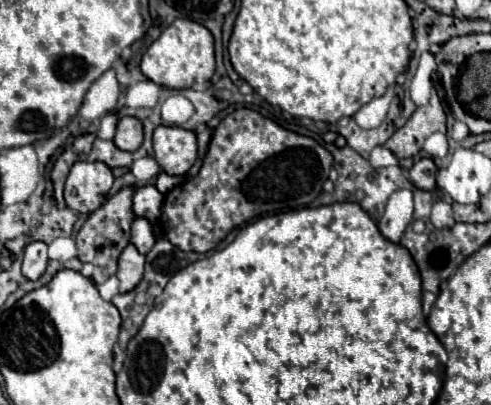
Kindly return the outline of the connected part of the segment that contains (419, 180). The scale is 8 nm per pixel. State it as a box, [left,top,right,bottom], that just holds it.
[409,158,437,192]

